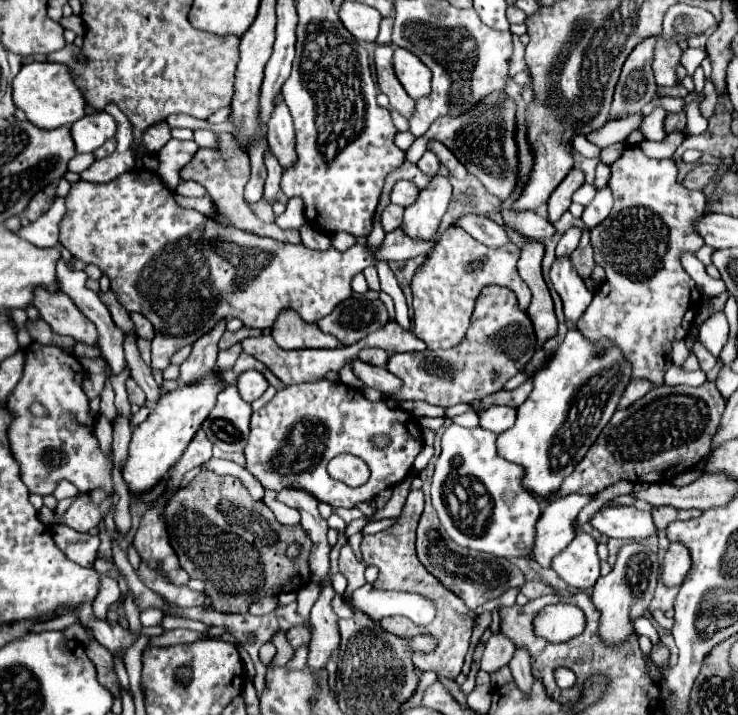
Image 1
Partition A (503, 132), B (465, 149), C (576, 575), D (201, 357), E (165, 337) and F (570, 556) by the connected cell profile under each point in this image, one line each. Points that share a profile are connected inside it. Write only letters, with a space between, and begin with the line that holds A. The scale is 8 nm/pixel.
A B
C F
D
E

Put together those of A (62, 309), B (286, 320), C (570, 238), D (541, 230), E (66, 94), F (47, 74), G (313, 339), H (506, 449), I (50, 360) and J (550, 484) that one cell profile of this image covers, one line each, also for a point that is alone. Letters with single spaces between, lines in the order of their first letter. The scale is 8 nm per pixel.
A
B G
C
D
E F
H J
I

